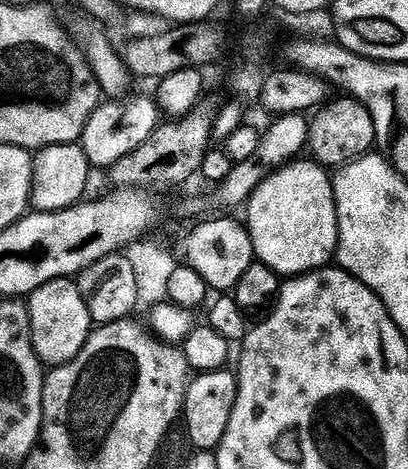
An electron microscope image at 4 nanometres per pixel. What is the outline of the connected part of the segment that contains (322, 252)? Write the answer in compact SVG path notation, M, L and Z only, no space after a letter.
M301 161L270 173L247 203L247 229L256 261L278 276L309 274L328 267L337 252L337 208L330 171L316 161Z

